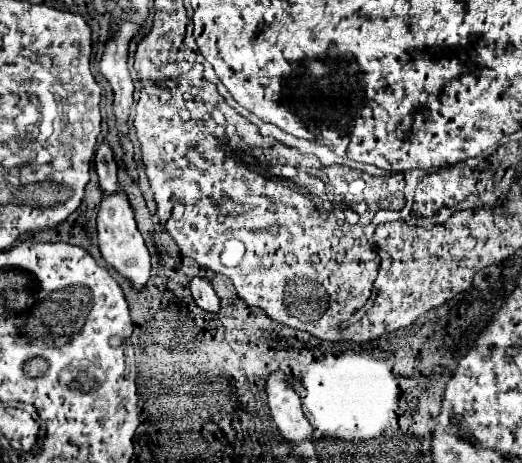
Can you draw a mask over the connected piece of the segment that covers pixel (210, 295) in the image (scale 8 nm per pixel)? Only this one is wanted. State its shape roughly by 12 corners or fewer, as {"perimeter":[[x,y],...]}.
{"perimeter":[[192,277],[192,297],[204,311],[218,311],[216,291],[206,277]]}

